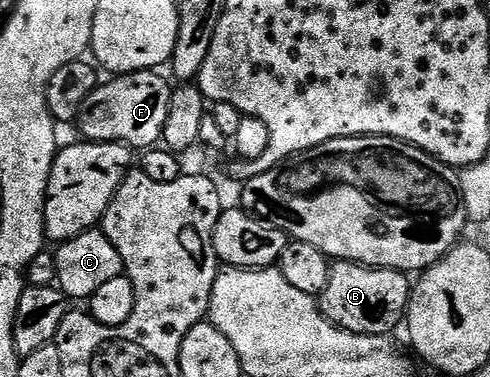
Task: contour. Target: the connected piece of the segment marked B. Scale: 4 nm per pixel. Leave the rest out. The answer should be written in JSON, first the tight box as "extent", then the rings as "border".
{"extent":[316,260,412,337],"border":[[[335,260],[330,266],[328,283],[316,298],[318,309],[337,329],[373,337],[393,334],[393,329],[403,324],[406,308],[410,306],[412,281],[406,277],[409,276],[405,272],[396,269],[375,269],[368,265],[356,265],[353,261]]]}

